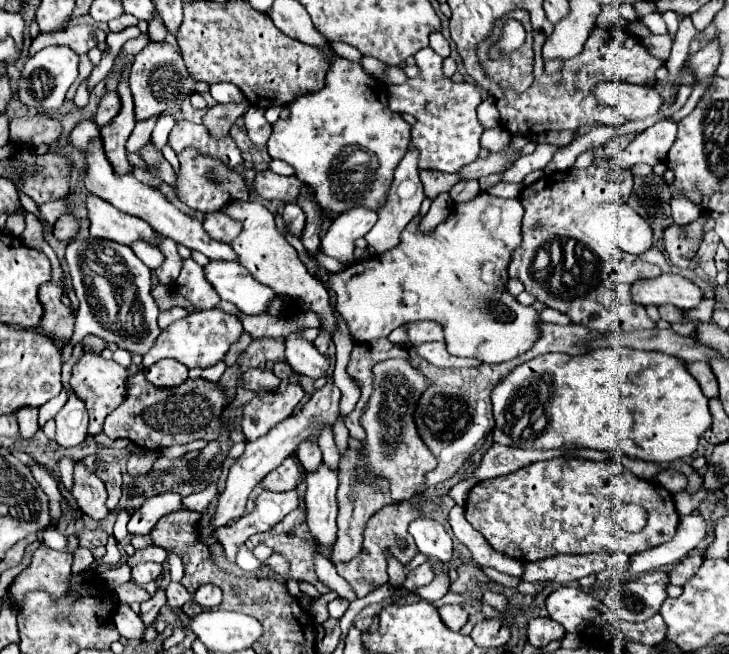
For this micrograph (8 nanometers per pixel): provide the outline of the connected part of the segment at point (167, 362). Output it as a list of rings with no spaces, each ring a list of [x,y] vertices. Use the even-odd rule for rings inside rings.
[[[164,358],[152,364],[150,368],[144,368],[144,374],[148,382],[152,382],[154,386],[168,388],[168,386],[182,384],[188,378],[188,368],[184,368],[184,364],[180,364],[178,360]]]

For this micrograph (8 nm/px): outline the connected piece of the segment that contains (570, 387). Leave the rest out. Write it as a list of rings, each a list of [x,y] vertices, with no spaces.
[[[600,348],[584,356],[542,354],[518,366],[492,392],[494,406],[494,442],[528,450],[556,450],[580,446],[594,450],[612,450],[646,462],[674,462],[694,454],[704,430],[710,428],[708,398],[692,380],[686,364],[660,352],[632,348]]]

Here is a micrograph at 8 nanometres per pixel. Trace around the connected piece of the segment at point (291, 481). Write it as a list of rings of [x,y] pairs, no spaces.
[[[288,456],[274,472],[270,472],[262,482],[264,482],[264,488],[268,490],[274,490],[274,492],[286,492],[286,490],[292,490],[298,486],[300,482],[300,468],[296,464],[296,458]]]

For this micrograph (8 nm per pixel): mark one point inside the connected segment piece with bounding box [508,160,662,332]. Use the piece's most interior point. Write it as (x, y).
(590, 283)

